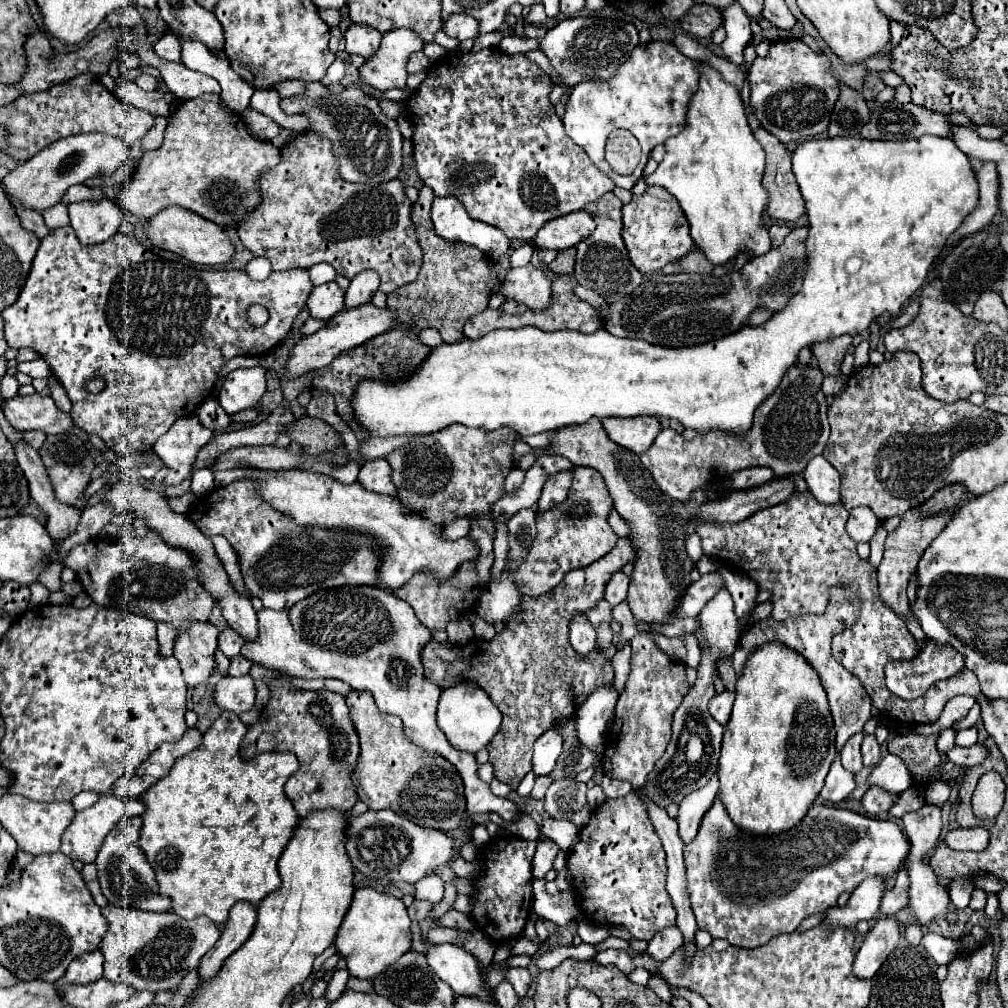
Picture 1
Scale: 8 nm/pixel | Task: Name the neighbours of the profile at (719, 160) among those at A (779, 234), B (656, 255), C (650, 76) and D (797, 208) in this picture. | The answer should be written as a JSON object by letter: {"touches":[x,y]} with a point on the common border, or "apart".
{"A":{"touches":[770,239]},"B":{"touches":[679,207]},"C":{"touches":[687,104]},"D":{"touches":[764,168]}}

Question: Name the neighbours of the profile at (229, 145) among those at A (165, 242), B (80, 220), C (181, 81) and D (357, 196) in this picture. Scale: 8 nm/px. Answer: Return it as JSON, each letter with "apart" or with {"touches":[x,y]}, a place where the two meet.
{"A":{"touches":[191,211]},"B":{"touches":[122,207]},"C":{"touches":[200,95]},"D":{"touches":[260,189]}}

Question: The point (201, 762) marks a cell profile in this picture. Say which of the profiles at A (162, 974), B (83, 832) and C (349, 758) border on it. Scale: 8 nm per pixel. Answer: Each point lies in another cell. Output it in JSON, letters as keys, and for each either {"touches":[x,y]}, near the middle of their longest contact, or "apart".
{"A":{"touches":[196,917]},"B":{"touches":[145,805]},"C":{"touches":[270,751]}}

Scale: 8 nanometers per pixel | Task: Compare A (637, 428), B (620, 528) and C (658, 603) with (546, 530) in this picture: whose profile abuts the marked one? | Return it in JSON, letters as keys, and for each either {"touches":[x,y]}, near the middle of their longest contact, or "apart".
{"A":"apart","B":{"touches":[610,525]},"C":{"touches":[603,479]}}

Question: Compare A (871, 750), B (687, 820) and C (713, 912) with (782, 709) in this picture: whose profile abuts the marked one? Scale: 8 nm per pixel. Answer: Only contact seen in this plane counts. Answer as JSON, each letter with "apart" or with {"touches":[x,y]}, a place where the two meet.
{"A":"apart","B":{"touches":[718,785]},"C":{"touches":[759,835]}}

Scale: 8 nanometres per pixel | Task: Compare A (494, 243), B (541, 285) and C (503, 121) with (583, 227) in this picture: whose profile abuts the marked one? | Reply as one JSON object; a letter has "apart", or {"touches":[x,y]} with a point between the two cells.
{"A":"apart","B":"apart","C":{"touches":[555,218]}}

